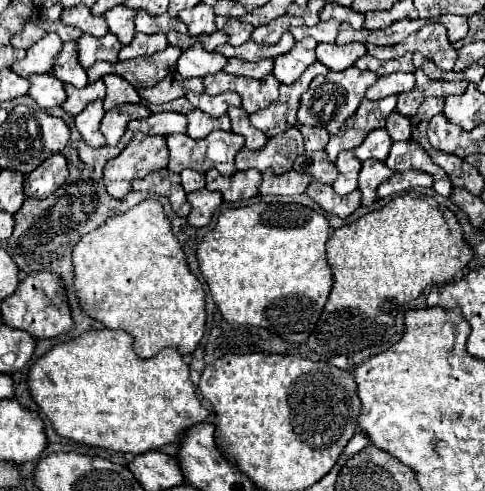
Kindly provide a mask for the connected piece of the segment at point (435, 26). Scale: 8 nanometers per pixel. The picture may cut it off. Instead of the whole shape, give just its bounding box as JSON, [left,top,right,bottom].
[365,23,457,71]

